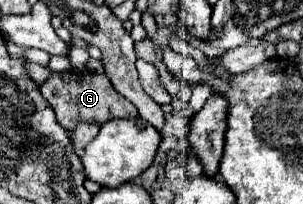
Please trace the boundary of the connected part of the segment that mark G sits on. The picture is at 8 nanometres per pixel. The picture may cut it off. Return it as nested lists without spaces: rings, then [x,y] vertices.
[[[52,73],[52,77],[44,85],[40,85],[40,93],[52,105],[52,109],[56,111],[58,123],[64,129],[70,129],[70,131],[82,119],[94,121],[94,123],[104,123],[104,121],[110,121],[114,117],[124,117],[124,119],[138,117],[136,107],[112,87],[112,83],[108,81],[108,77],[104,73],[102,75],[88,73],[88,75],[82,75],[82,77],[68,79],[68,81],[62,81],[62,73]]]

